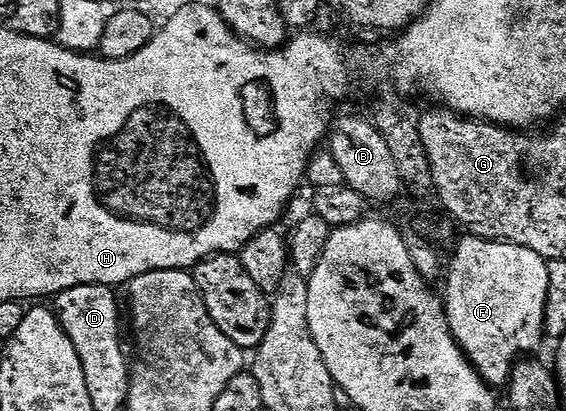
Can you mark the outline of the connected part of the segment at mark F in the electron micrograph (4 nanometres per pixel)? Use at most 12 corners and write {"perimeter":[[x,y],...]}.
{"perimeter":[[467,234],[451,332],[488,386],[545,341],[547,261]]}

